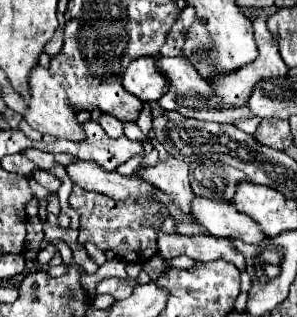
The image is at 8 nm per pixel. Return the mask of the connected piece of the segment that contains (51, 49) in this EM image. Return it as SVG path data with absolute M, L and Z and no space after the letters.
M61 17L57 33L55 33L55 35L53 35L53 39L51 39L51 41L45 45L45 53L47 53L49 57L59 55L59 51L61 51L61 47L63 47L63 25L65 25L65 19Z

